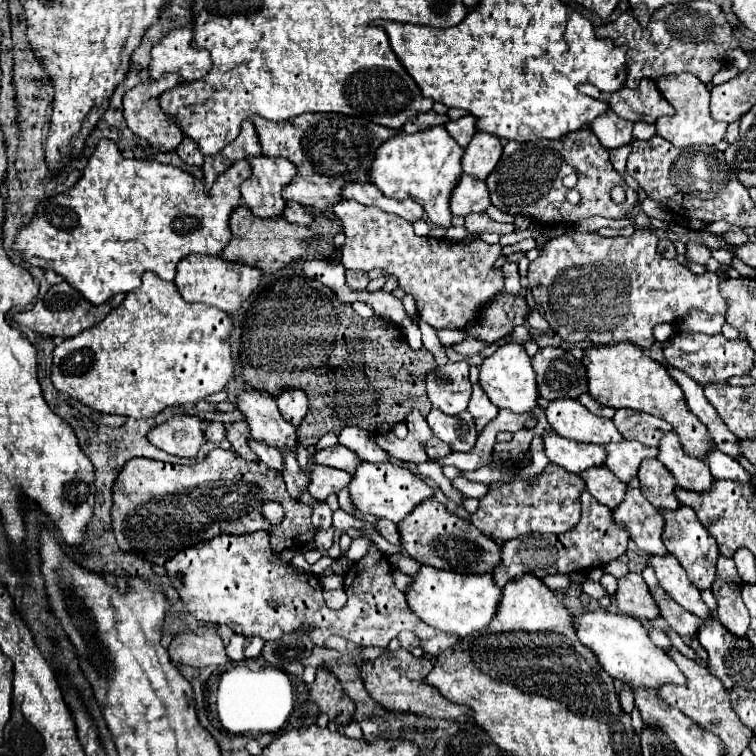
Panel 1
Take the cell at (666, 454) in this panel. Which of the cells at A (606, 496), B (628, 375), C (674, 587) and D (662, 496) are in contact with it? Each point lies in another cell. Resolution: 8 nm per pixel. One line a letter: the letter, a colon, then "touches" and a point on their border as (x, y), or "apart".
A: apart
B: touches (683, 450)
C: apart
D: touches (667, 469)

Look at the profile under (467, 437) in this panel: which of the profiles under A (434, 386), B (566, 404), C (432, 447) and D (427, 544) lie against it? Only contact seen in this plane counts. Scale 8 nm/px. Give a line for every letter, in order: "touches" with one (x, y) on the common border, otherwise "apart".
A: touches (448, 413)
B: apart
C: touches (443, 442)
D: apart

